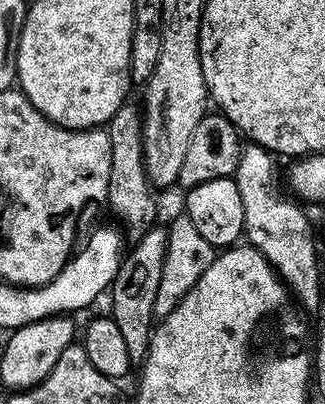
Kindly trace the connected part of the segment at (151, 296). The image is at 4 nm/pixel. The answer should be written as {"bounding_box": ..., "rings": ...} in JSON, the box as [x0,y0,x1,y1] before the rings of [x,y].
{"bounding_box":[110,225,167,367],"rings":[[[161,225],[143,230],[141,239],[133,244],[131,251],[129,248],[128,254],[123,258],[121,268],[110,286],[110,313],[123,334],[124,342],[128,344],[128,357],[134,367],[142,365],[150,348],[152,328],[156,323],[156,293],[160,293],[160,277],[164,273],[167,234],[167,228]]]}

